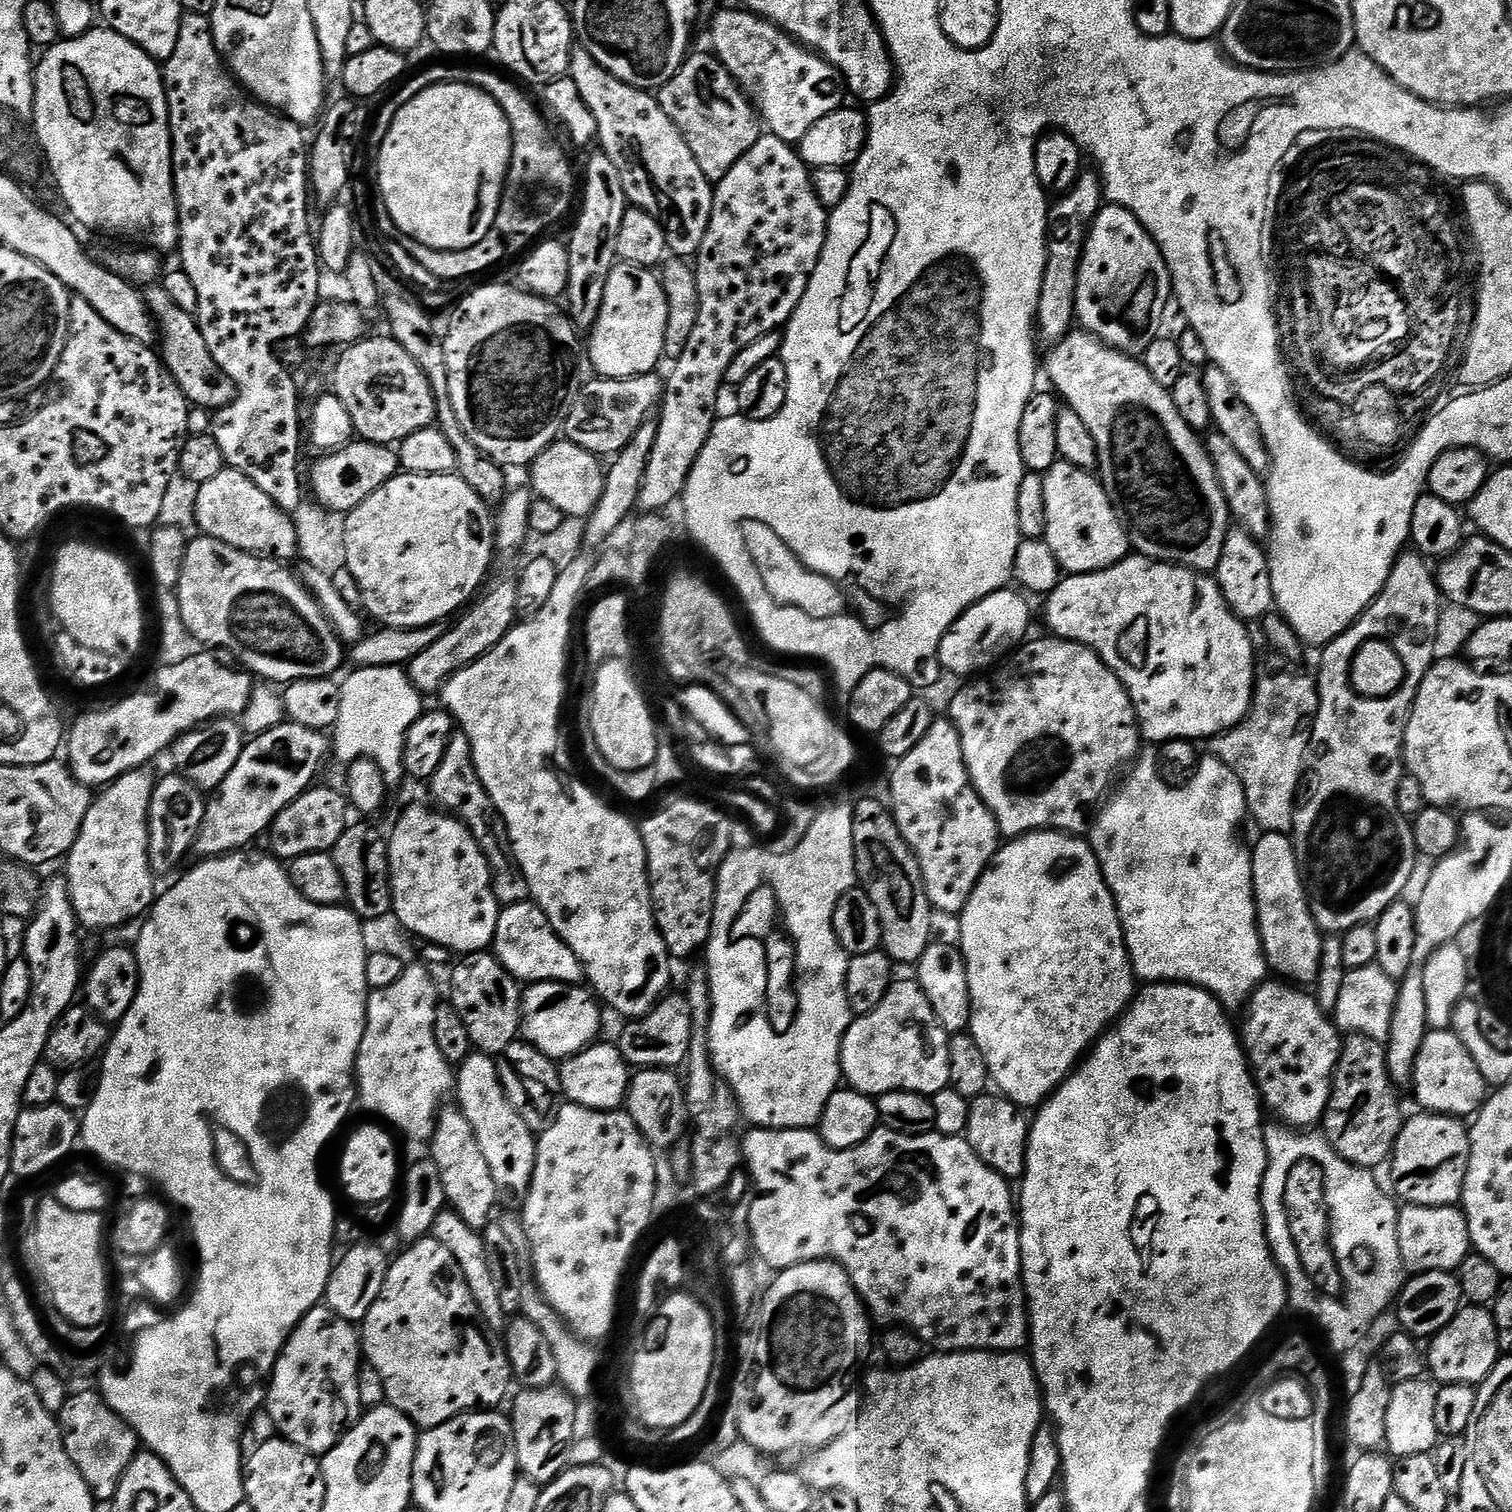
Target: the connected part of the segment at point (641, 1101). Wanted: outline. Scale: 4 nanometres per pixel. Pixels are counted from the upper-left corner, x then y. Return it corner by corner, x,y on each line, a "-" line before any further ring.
642,1068
631,1073
628,1081
626,1111
653,1149
672,1150
681,1143
684,1127
689,1127
688,1105
684,1103
684,1084
675,1071
667,1068

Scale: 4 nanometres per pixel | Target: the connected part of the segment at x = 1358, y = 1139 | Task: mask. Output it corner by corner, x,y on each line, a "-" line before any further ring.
1353,1032
1343,1037
1344,1045
1340,1051
1340,1062
1332,1079
1332,1097
1328,1110
1322,1121
1322,1135
1330,1142
1333,1150
1346,1162
1359,1168
1376,1170
1379,1164
1387,1165
1392,1159
1392,1151
1404,1129
1406,1111
1400,1105
1400,1096
1396,1093
1398,1084
1392,1080
1387,1068
1387,1047
1374,1038
1366,1038
1366,1034

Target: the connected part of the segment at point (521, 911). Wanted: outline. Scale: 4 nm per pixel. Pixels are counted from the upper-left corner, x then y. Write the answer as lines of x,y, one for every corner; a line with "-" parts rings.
534,902
501,907
494,955
517,982
523,982
525,985
546,982
583,985
586,980
584,967
574,950
570,950
570,946
562,942
562,938
550,926
546,914

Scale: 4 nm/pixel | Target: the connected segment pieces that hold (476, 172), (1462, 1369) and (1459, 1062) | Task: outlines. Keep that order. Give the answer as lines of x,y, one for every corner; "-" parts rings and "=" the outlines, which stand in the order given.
445,82
422,90
398,110
378,153
379,199
384,200
398,232
408,235
412,242
434,250
466,250
495,229
511,166
512,131
502,106
490,94
467,82
=
1484,1306
1461,1307
1459,1314
1439,1334
1431,1337
1429,1344
1432,1345
1426,1348
1426,1368
1430,1373
1431,1379
1440,1386
1446,1384
1479,1386
1483,1384
1484,1379
1494,1370
1496,1361
1501,1359
1502,1356
1498,1330
1496,1329
1496,1317
=
1451,1030
1427,1033
1418,1050
1410,1084
1416,1087
1416,1100
1423,1111
1457,1118
1475,1117
1490,1095
1490,1085
1482,1078
1474,1058

